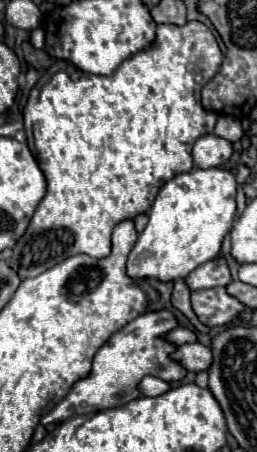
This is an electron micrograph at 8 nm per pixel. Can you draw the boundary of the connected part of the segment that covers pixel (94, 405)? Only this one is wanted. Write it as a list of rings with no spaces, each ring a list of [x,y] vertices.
[[[168,309],[148,311],[148,313],[142,313],[140,317],[136,317],[134,321],[130,321],[130,325],[126,325],[124,329],[114,333],[98,349],[94,363],[92,363],[90,377],[78,381],[70,389],[70,393],[48,415],[42,417],[42,425],[66,421],[66,419],[70,419],[74,415],[82,415],[82,413],[124,407],[126,403],[142,397],[140,381],[146,375],[154,375],[154,377],[160,377],[164,381],[170,381],[170,383],[184,381],[188,371],[182,367],[180,361],[172,359],[172,353],[178,347],[166,339],[166,335],[176,327],[178,327],[178,319]]]

